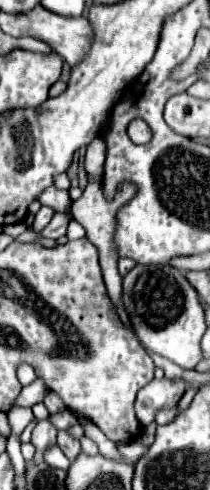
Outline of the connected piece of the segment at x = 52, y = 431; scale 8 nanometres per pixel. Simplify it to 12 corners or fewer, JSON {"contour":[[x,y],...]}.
{"contour":[[40,420],[32,432],[36,446],[30,464],[44,462],[44,450],[56,444],[58,430]]}

